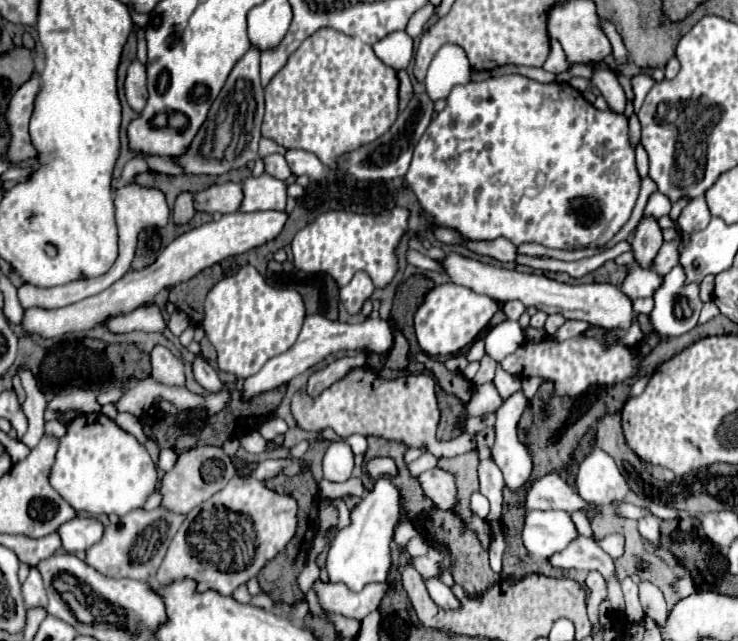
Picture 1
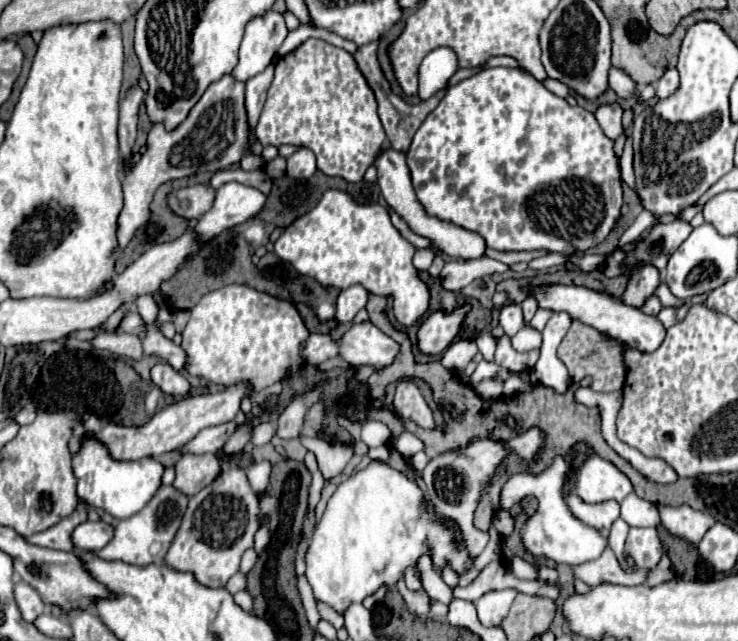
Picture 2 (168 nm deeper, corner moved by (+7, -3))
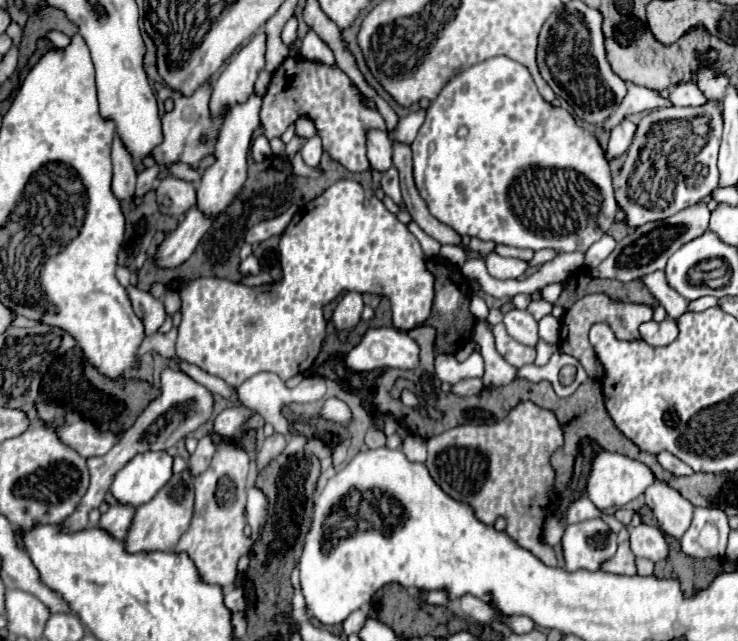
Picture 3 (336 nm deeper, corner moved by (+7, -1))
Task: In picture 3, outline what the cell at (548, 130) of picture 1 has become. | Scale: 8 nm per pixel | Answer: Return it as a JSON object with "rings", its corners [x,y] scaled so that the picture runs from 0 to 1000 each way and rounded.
{"rings":[[[672,87],[664,94],[656,94],[650,100],[642,100],[640,106],[629,109],[623,119],[618,119],[612,128],[607,128],[593,153],[585,159],[585,165],[577,175],[577,187],[566,203],[564,218],[556,225],[561,231],[558,250],[561,250],[561,284],[564,293],[577,315],[583,334],[593,340],[596,346],[615,356],[621,365],[631,368],[648,368],[653,374],[667,374],[672,381],[686,381],[696,387],[718,387],[718,390],[734,390],[748,387],[753,393],[794,393],[808,374],[813,374],[835,337],[835,312],[829,300],[829,275],[827,259],[818,250],[818,234],[813,231],[805,209],[786,200],[780,187],[762,168],[748,168],[743,159],[734,156],[732,144],[726,140],[726,131],[718,119],[718,112],[702,100],[699,94],[688,87]]]}

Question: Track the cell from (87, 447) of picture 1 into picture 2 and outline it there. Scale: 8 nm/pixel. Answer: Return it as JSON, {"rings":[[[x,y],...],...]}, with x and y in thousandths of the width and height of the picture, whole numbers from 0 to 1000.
{"rings":[[[114,680],[106,705],[98,708],[98,736],[103,743],[103,771],[106,780],[141,796],[152,802],[152,808],[173,808],[184,802],[184,796],[192,796],[203,777],[217,761],[220,746],[220,724],[206,715],[190,715],[190,718],[157,718],[149,711],[141,690],[130,686],[127,680]]]}

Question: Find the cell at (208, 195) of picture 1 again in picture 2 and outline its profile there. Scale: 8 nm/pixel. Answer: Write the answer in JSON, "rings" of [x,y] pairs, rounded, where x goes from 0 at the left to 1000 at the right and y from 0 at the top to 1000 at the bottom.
{"rings":[[[266,287],[233,300],[228,306],[228,318],[236,334],[255,343],[268,343],[274,334],[279,334],[287,324],[290,309],[293,309],[293,296],[287,290]]]}

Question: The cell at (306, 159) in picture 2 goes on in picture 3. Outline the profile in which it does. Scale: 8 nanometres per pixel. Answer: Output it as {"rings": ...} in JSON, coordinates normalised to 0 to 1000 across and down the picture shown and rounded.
{"rings":[[[423,212],[409,228],[409,246],[417,259],[431,259],[436,246],[436,218],[434,212]]]}

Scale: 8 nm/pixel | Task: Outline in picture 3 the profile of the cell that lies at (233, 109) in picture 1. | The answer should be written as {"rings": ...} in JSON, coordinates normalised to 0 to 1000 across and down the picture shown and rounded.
{"rings":[[[271,134],[260,150],[247,150],[244,144],[233,144],[225,140],[228,150],[236,153],[236,172],[225,175],[220,181],[220,197],[222,197],[222,222],[217,228],[211,228],[211,237],[206,240],[209,250],[217,259],[233,256],[233,253],[252,253],[252,256],[268,256],[276,243],[290,240],[290,225],[287,231],[282,231],[282,237],[276,237],[276,231],[271,231],[271,212],[276,206],[287,206],[287,212],[293,212],[295,218],[295,206],[301,200],[301,193],[287,193],[287,181],[282,181],[282,144],[285,134]]]}

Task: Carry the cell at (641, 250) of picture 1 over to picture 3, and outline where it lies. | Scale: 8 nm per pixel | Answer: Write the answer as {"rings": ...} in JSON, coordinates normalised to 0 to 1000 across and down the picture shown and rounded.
{"rings":[[[780,471],[772,484],[767,484],[764,499],[762,499],[762,521],[759,521],[759,546],[764,546],[767,552],[783,559],[789,565],[789,571],[794,574],[797,587],[802,593],[816,587],[816,574],[813,565],[808,562],[805,546],[799,543],[797,534],[797,515],[802,505],[808,502],[821,502],[837,530],[867,530],[867,515],[864,509],[873,502],[883,499],[883,480],[873,477],[873,474],[843,474],[843,471]]]}

